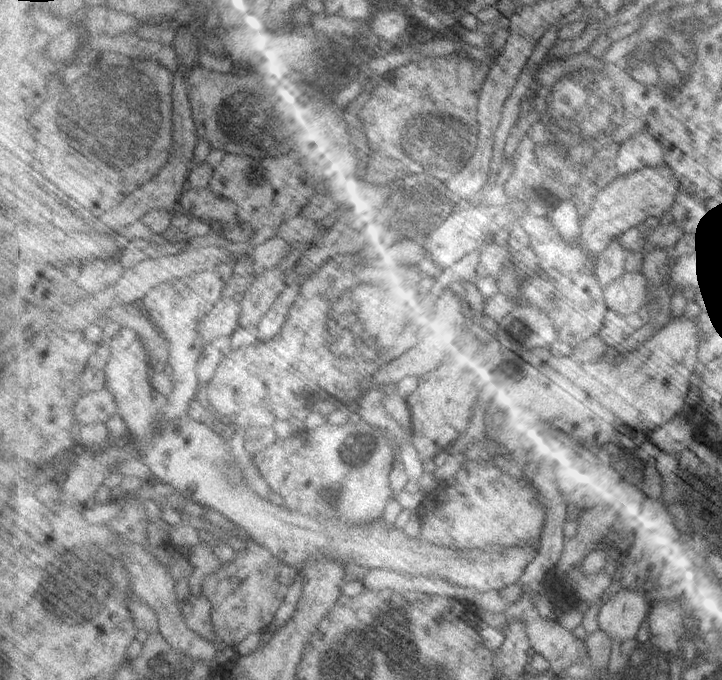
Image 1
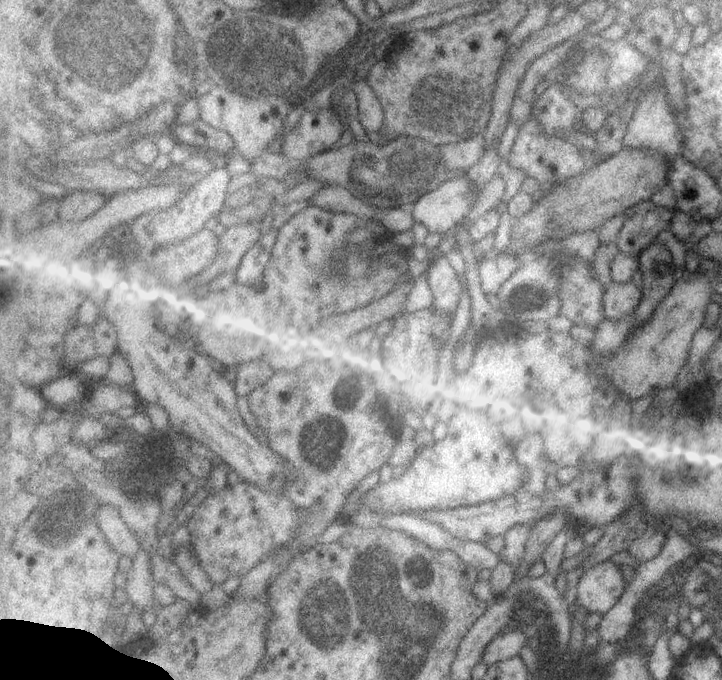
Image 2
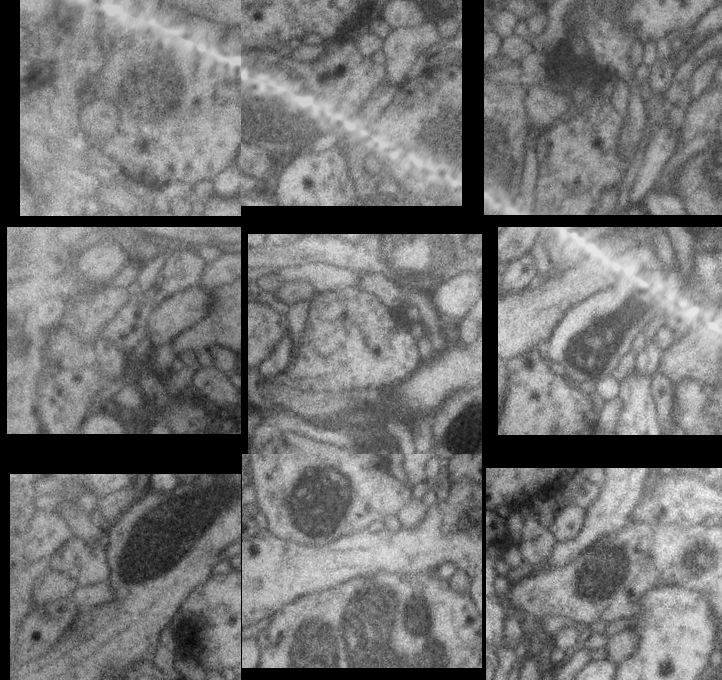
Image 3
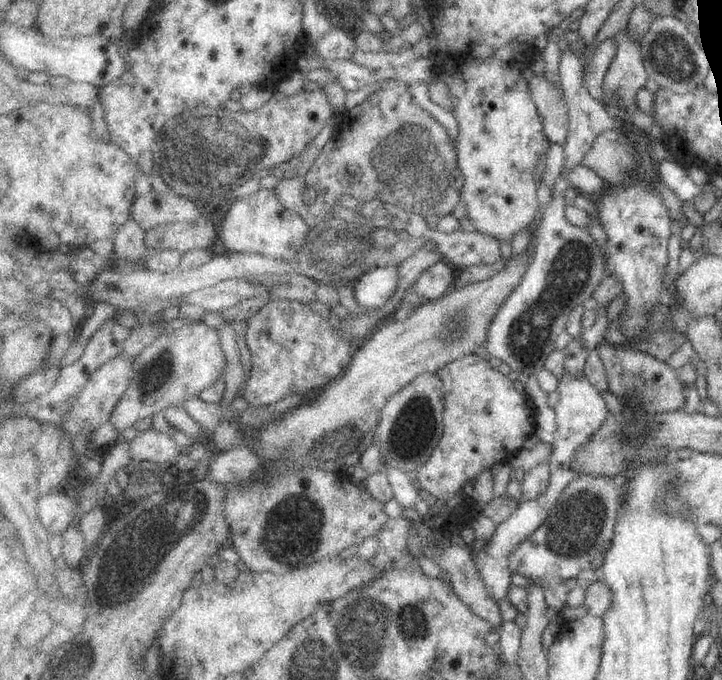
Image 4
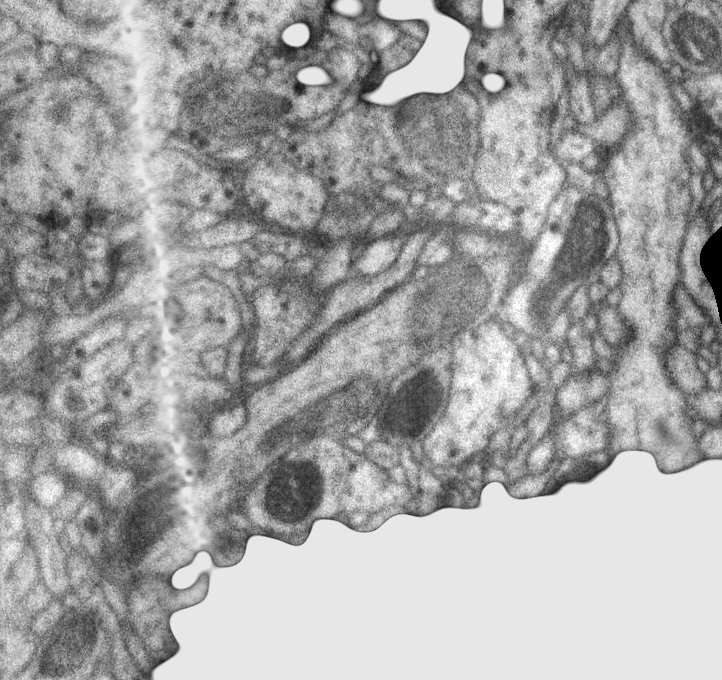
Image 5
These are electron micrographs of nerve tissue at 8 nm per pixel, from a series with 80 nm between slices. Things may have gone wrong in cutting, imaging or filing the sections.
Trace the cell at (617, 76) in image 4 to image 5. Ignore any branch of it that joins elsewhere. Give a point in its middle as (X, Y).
(650, 13)

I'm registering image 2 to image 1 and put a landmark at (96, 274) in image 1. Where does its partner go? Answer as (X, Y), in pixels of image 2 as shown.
(86, 198)

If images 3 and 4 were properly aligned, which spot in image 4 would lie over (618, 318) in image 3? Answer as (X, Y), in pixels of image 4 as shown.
(543, 306)

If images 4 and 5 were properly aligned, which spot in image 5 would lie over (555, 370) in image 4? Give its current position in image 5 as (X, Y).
(564, 340)

